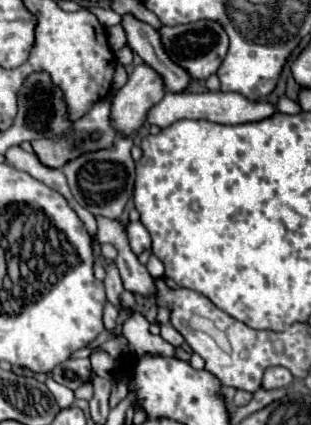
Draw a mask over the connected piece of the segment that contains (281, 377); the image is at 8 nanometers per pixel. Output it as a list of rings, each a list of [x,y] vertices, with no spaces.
[[[267,367],[263,375],[263,389],[279,389],[287,387],[293,381],[293,375],[285,367]]]

